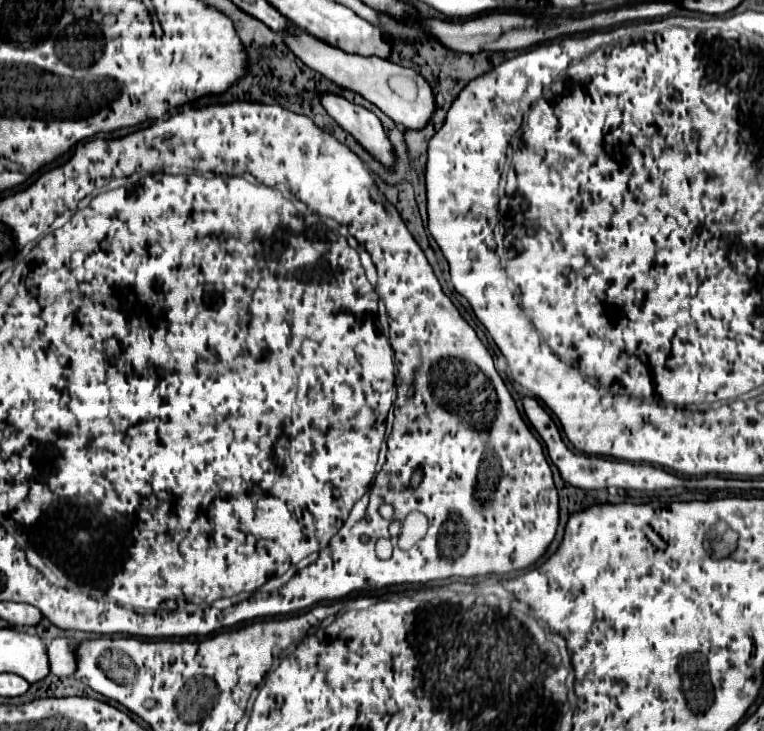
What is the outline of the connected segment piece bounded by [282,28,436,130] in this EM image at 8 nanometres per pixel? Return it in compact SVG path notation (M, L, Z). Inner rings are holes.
M294 28L294 32L282 34L282 38L286 44L290 44L294 54L298 54L298 58L306 66L320 72L334 84L364 96L368 102L378 106L388 118L392 118L396 126L404 126L406 130L422 130L428 126L430 118L436 112L436 100L434 100L430 84L412 68L404 68L390 60L382 60L382 58L374 58L374 56L344 54L344 50L338 50L338 48L322 42L322 40L306 34L300 28Z

